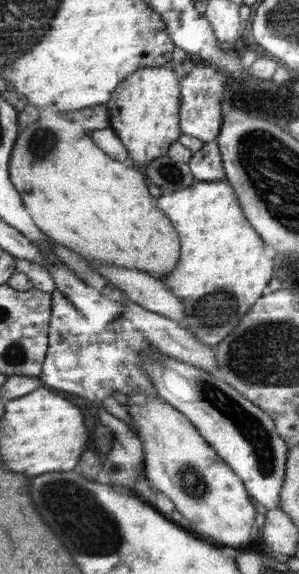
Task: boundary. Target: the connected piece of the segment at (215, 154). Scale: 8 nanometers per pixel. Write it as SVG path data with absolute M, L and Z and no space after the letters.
M216 141L204 142L189 160L190 172L198 181L223 181L226 179L220 149Z

